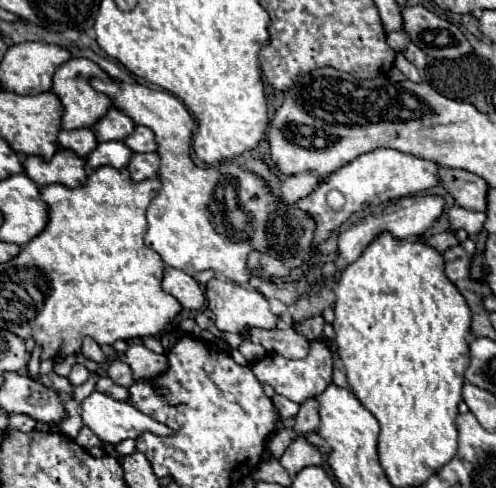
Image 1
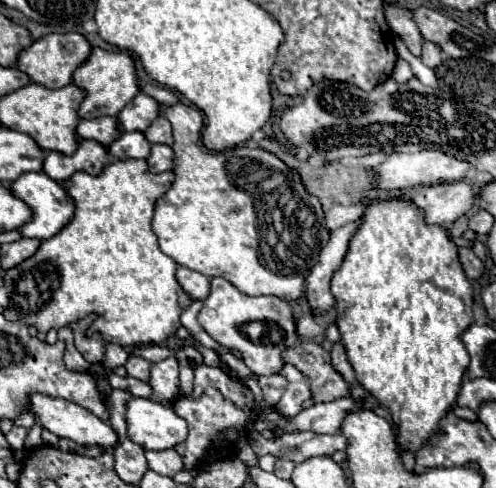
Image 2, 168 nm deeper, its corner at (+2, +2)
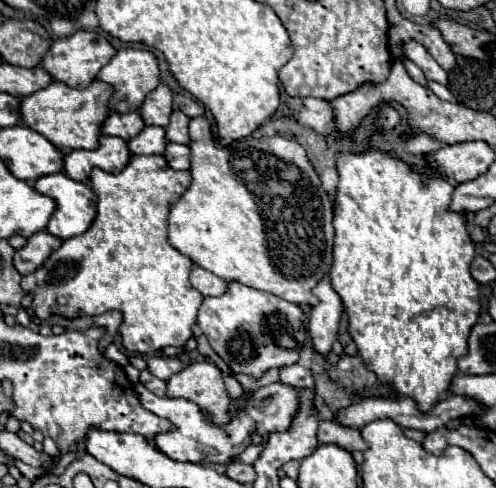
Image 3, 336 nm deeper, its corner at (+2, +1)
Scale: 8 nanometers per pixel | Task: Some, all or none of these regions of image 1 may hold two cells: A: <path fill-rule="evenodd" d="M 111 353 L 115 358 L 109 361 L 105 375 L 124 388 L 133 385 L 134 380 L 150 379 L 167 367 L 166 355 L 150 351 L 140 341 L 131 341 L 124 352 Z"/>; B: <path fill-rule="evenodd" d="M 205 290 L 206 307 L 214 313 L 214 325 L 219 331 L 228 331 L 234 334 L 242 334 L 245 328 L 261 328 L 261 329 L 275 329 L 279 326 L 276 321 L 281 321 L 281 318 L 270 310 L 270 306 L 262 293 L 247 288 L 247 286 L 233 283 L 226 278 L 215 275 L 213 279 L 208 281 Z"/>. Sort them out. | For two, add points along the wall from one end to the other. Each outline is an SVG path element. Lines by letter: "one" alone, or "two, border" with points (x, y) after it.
A: two, border (115, 358), (121, 360), (128, 367), (135, 379)
B: one

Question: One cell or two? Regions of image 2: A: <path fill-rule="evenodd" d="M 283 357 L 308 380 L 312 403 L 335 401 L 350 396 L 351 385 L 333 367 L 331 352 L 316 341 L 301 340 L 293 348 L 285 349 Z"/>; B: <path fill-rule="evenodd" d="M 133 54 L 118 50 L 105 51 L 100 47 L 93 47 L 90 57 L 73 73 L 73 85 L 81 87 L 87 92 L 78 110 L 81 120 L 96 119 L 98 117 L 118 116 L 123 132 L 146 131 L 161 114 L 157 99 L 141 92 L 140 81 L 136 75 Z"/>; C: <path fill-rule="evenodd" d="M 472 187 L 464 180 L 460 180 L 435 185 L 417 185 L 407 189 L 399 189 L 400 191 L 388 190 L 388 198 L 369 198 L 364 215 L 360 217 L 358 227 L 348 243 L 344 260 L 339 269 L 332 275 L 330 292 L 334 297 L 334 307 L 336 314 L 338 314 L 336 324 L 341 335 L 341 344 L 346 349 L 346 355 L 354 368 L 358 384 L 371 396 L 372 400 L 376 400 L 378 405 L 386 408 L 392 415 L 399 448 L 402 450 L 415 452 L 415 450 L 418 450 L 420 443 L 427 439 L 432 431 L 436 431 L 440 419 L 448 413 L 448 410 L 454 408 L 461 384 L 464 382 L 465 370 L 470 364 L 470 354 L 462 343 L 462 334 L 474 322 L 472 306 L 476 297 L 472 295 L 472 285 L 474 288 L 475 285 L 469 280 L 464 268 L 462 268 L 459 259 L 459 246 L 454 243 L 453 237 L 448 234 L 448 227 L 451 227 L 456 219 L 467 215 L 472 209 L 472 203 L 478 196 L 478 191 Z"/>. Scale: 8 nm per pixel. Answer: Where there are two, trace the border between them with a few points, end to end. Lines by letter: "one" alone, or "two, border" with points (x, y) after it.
A: one
B: two, border (140, 92), (128, 103), (118, 115)
C: two, border (388, 198), (407, 197), (424, 211), (424, 219), (428, 223), (441, 224), (447, 227)

